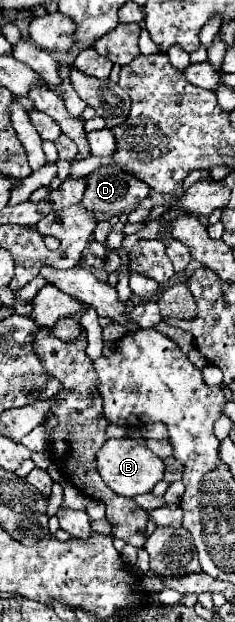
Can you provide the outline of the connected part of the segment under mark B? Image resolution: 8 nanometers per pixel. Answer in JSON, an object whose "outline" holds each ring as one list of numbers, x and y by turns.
{"outline":[[107,439,97,451,97,471,117,495,135,497,141,493,149,493,163,479,165,463,147,447,145,439]]}

